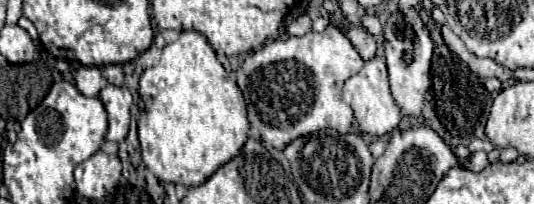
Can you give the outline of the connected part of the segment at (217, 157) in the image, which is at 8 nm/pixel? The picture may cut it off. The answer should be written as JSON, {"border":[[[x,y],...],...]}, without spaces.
{"border":[[[182,31],[174,43],[168,43],[162,49],[158,65],[142,73],[138,93],[140,93],[138,107],[141,113],[142,107],[146,105],[144,111],[146,127],[142,127],[144,135],[138,135],[142,145],[142,159],[150,169],[150,173],[154,173],[164,183],[174,185],[182,183],[184,187],[202,185],[212,173],[216,173],[216,169],[220,169],[220,165],[236,157],[236,153],[240,153],[240,149],[244,147],[244,141],[248,141],[250,125],[240,87],[224,71],[208,39],[198,31]]]}

